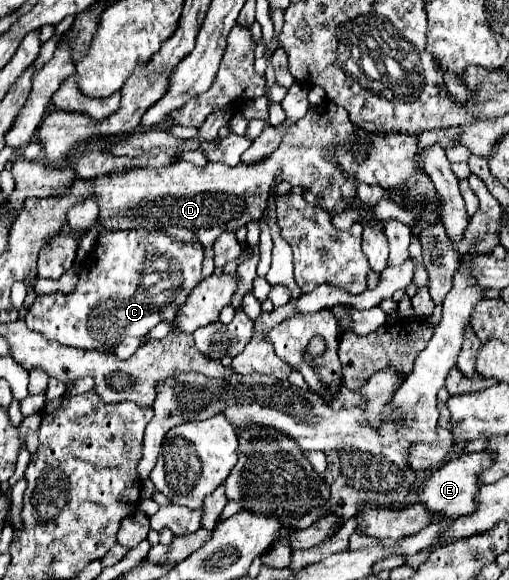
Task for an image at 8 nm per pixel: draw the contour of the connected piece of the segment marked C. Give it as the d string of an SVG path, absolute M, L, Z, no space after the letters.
M104 229L102 231L102 237L96 241L96 247L94 251L90 253L88 257L88 263L86 267L82 269L80 273L80 279L78 279L78 285L74 289L74 293L70 295L62 295L62 293L50 293L42 299L38 299L30 311L25 316L25 322L29 329L42 333L44 337L48 337L50 341L56 341L60 345L68 345L68 347L78 347L78 349L96 349L96 351L104 351L104 349L114 349L122 339L126 337L144 337L150 329L154 329L160 321L174 321L174 317L178 315L178 309L182 305L182 301L186 301L186 297L192 293L192 289L204 279L202 277L202 259L204 259L204 249L200 247L198 241L194 243L182 243L182 241L174 241L170 239L168 235L160 233L160 231L154 231L154 233L148 233L144 229L126 229L126 231L108 231Z

